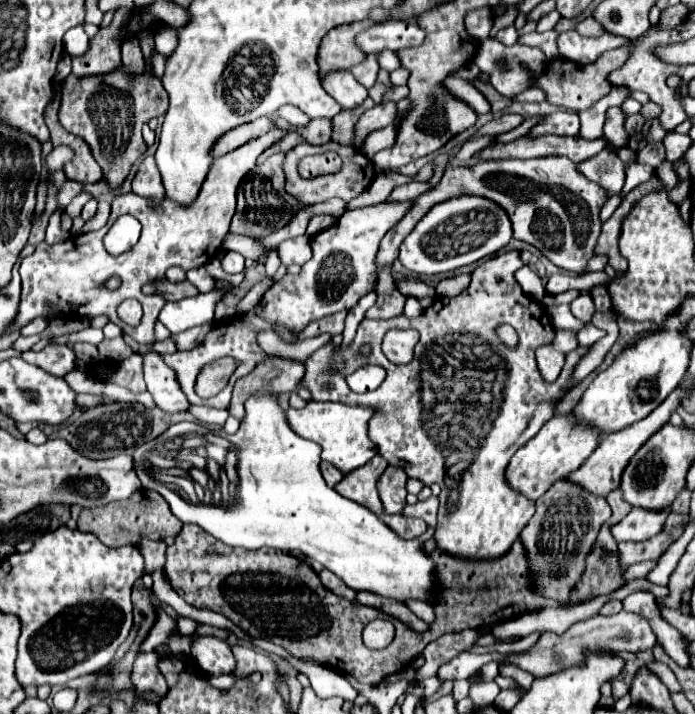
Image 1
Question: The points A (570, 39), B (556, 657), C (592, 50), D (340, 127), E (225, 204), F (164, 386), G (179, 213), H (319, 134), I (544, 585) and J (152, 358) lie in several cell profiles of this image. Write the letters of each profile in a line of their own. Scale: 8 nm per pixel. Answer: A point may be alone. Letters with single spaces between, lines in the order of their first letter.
A C
B
D
E G
F J
H
I

